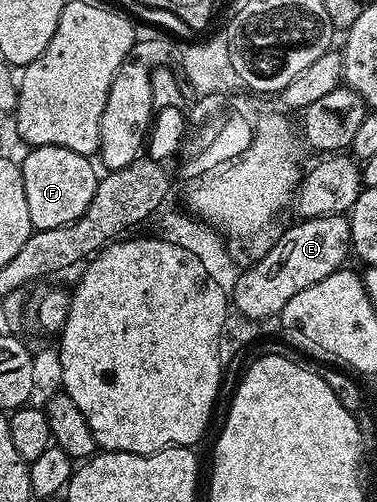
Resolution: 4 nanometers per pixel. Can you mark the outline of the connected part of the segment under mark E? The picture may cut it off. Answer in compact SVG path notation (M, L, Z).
M344 214L304 217L296 222L268 247L260 261L240 272L233 294L236 314L258 323L266 317L278 318L297 291L305 291L305 287L313 287L313 283L321 283L321 279L344 268L343 260L352 252L351 223Z

